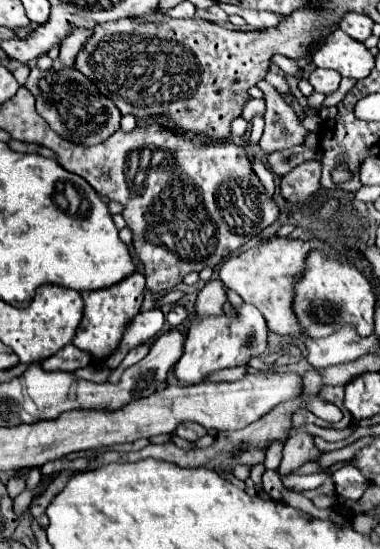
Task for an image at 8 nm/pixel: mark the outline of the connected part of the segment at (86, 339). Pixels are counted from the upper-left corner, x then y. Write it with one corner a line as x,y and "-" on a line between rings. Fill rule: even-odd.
139,271
131,273
131,277
125,277
123,281
119,281
119,285
111,285
111,289
97,289
97,291
83,291
83,303
85,303
85,313
83,313
83,321
79,323
79,329
75,333
73,345
77,345
83,351
89,351
95,359
105,359
109,357
123,335
123,325
127,321
131,321
135,317
135,301
127,299
123,305
119,303
119,297
135,297
135,283
127,283
125,281
143,281
143,275

